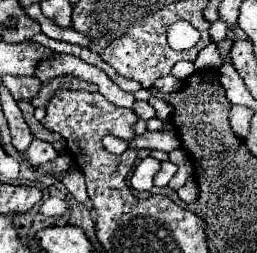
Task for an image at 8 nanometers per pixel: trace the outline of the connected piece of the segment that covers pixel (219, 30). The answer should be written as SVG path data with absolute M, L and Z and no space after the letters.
M217 19L217 21L213 21L213 23L211 23L211 37L213 37L213 41L215 41L215 43L223 41L223 39L227 37L227 31L229 31L229 27L225 25L225 21L223 21L223 19Z

